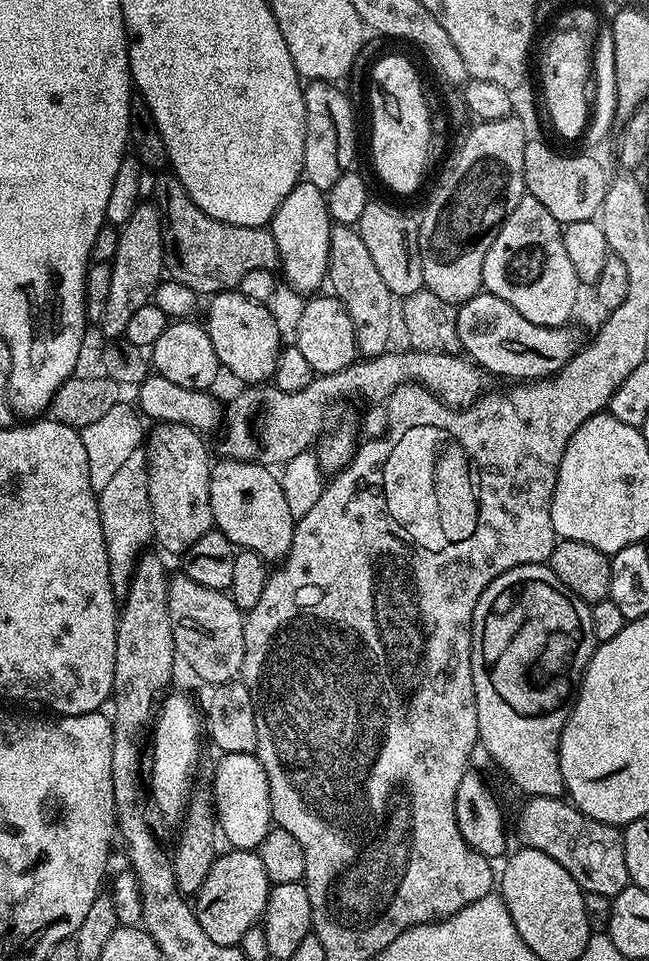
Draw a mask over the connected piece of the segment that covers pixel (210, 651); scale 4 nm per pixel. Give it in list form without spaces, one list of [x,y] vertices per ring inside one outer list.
[[[173,575],[168,581],[168,609],[174,634],[176,655],[208,686],[225,684],[237,679],[244,667],[245,613],[232,601],[227,591],[198,586],[186,575]]]

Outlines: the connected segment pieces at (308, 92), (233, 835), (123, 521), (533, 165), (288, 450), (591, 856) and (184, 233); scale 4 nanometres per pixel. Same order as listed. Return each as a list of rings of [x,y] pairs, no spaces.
[[[313,80],[305,87],[304,105],[306,106],[306,134],[304,135],[304,175],[303,179],[309,184],[318,186],[318,190],[327,193],[330,186],[334,186],[334,182],[338,182],[338,178],[342,178],[342,174],[349,171],[353,167],[352,159],[356,156],[356,116],[352,113],[352,104],[339,92],[335,83],[326,80]]]
[[[223,753],[221,760],[216,764],[216,777],[212,780],[211,791],[214,793],[214,811],[218,821],[219,831],[229,840],[233,849],[259,849],[261,842],[266,838],[269,829],[273,827],[272,807],[270,806],[270,786],[266,778],[266,770],[261,766],[260,759],[253,753],[234,754]]]
[[[139,448],[126,458],[117,473],[110,478],[97,495],[99,520],[102,526],[103,541],[108,556],[108,576],[111,578],[112,591],[118,596],[125,595],[133,570],[142,549],[153,539],[153,516],[149,500],[149,468],[145,449]]]
[[[529,139],[524,146],[524,187],[527,195],[538,198],[559,224],[582,222],[593,219],[599,213],[604,195],[610,183],[609,177],[604,177],[604,168],[592,156],[563,156],[552,148],[547,148],[540,140]]]
[[[389,350],[380,356],[357,359],[334,374],[313,375],[310,386],[297,390],[295,394],[286,394],[275,386],[245,387],[245,392],[238,393],[223,413],[224,437],[220,440],[219,455],[229,460],[245,460],[265,466],[286,465],[290,458],[298,458],[298,454],[309,451],[320,439],[326,428],[324,423],[335,404],[343,400],[384,402],[403,384],[421,384],[447,408],[457,410],[471,408],[489,391],[489,373],[463,355],[407,351]]]
[[[533,796],[523,802],[524,809],[516,820],[516,832],[523,847],[550,854],[550,858],[554,858],[554,862],[558,862],[585,893],[614,898],[623,888],[629,887],[624,838],[617,825],[598,822],[559,796]]]
[[[160,174],[152,184],[151,203],[160,213],[164,229],[164,267],[173,280],[190,286],[198,294],[215,294],[239,289],[242,277],[250,270],[273,270],[280,255],[271,231],[267,227],[234,226],[210,218],[190,197],[174,174]]]

